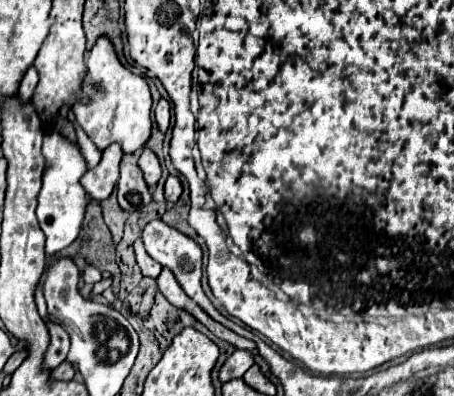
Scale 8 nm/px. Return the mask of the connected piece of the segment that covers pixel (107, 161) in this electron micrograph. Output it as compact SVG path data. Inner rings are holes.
M114 143L102 151L100 163L94 169L86 171L86 177L82 177L82 187L86 189L90 199L104 201L110 197L112 189L118 183L120 159L122 159L122 149L118 143Z

